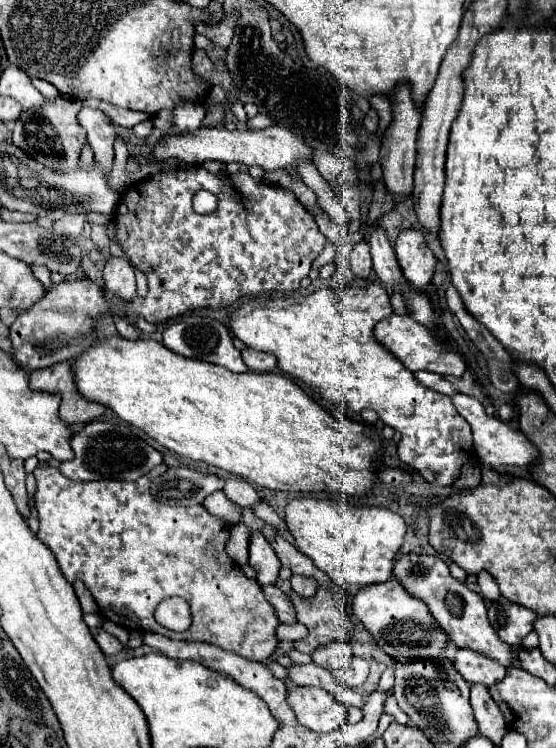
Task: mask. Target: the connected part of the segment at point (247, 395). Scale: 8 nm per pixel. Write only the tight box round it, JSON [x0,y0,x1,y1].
[72,336,382,496]

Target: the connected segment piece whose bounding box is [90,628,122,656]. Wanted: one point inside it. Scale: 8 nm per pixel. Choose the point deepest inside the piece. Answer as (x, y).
(108, 644)

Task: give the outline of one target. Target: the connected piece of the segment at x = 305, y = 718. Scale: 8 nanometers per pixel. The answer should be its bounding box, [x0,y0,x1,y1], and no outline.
[286,686,348,732]

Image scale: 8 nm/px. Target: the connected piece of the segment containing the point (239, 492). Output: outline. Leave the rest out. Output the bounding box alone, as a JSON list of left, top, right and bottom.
[224,478,260,508]

